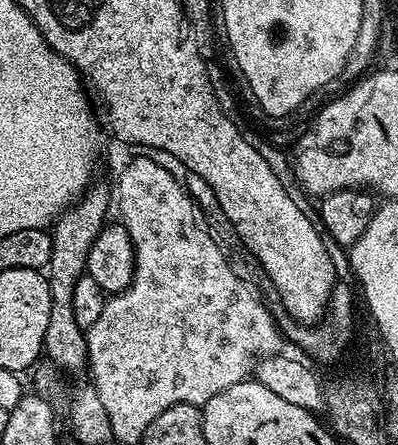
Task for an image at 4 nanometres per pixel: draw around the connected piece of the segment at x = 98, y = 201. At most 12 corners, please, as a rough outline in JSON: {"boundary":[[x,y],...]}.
{"boundary":[[97,182],[56,219],[44,271],[44,354],[85,371],[86,331],[72,313],[88,248],[107,225],[111,187]]}

